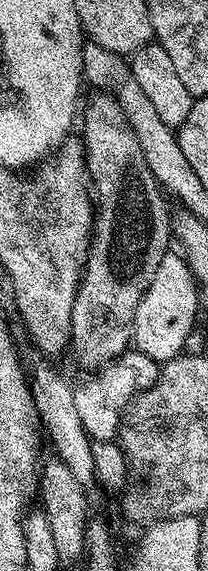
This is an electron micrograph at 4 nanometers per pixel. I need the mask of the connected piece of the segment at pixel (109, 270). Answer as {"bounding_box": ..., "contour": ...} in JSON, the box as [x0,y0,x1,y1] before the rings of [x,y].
{"bounding_box":[69,93,173,365],"contour":[[[95,93],[87,108],[84,111],[82,108],[81,123],[82,119],[81,142],[83,155],[87,158],[89,186],[93,192],[93,226],[87,266],[83,268],[83,277],[79,280],[73,301],[69,343],[71,347],[75,346],[77,354],[87,355],[89,362],[102,365],[119,358],[132,346],[137,305],[141,305],[141,297],[145,297],[153,281],[153,273],[157,273],[157,265],[161,265],[169,253],[170,247],[167,246],[173,243],[173,221],[167,217],[167,209],[163,205],[164,192],[155,182],[119,102],[112,95]]]}

